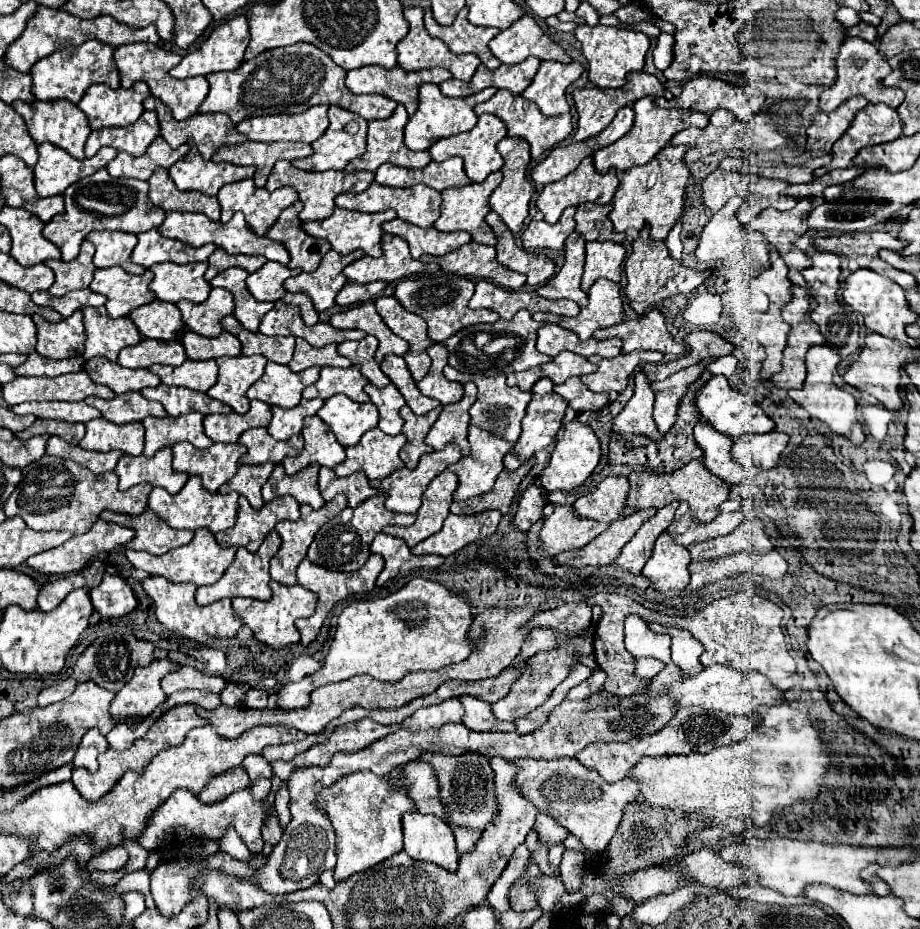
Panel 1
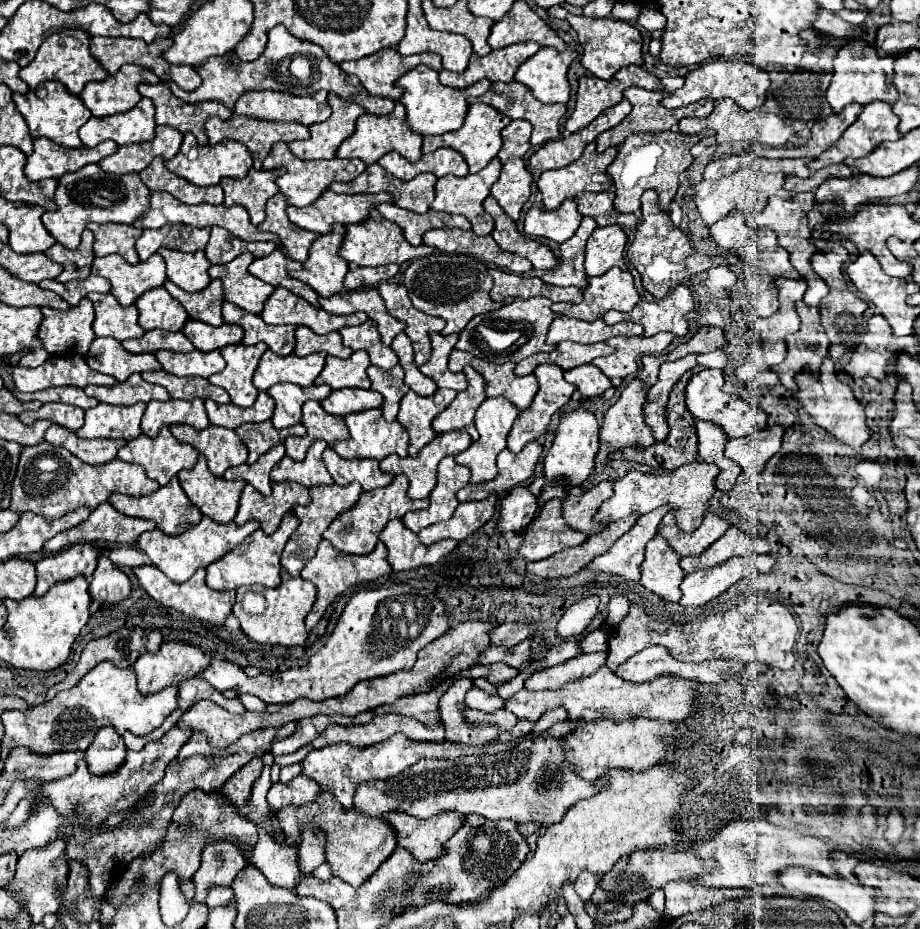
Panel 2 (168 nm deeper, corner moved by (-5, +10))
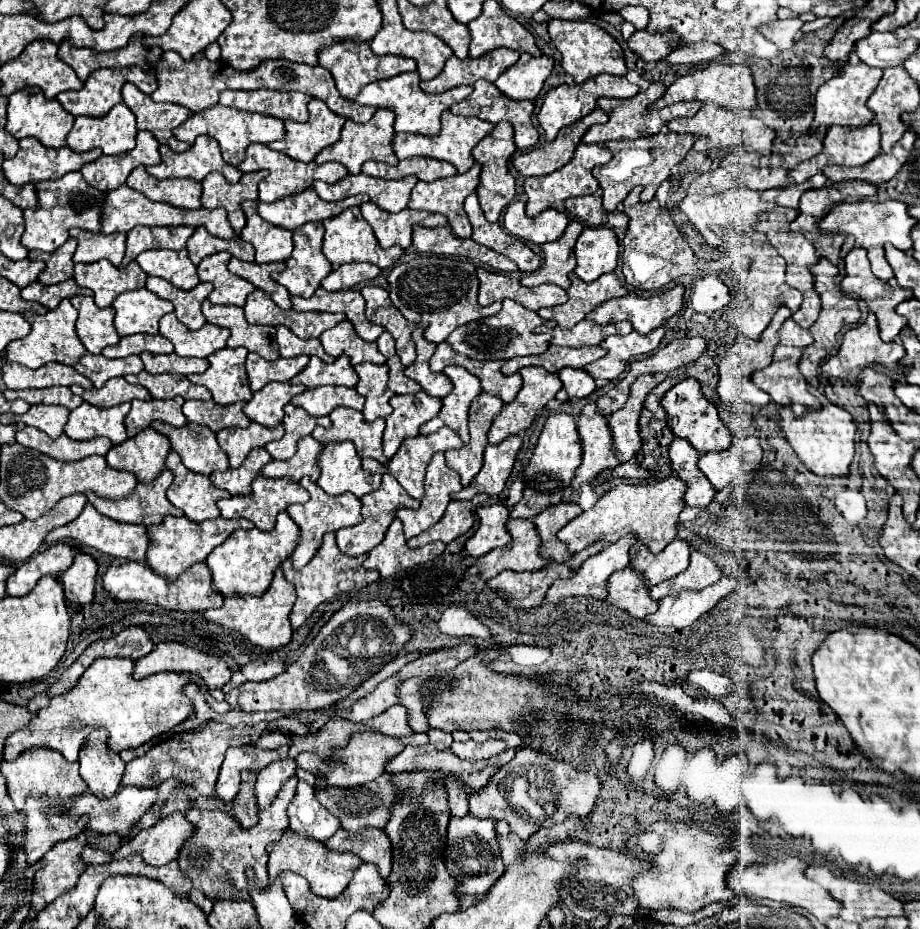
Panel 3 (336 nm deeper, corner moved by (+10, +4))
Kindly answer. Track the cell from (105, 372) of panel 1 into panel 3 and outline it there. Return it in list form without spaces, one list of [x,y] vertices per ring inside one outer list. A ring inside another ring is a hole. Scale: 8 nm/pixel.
[[[87,352],[87,356],[81,356],[81,360],[77,360],[77,364],[73,364],[73,368],[87,376],[95,388],[101,388],[107,380],[115,378],[115,376],[127,376],[127,374],[139,374],[143,370],[143,362],[139,356],[127,356],[127,358],[119,358],[119,360],[109,360],[105,356],[95,356],[91,352]]]

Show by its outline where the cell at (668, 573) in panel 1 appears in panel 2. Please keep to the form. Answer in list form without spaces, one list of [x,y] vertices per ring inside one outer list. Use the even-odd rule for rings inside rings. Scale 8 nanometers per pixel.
[[[660,534],[646,544],[646,558],[640,570],[642,586],[670,602],[678,602],[682,598],[680,582],[684,580],[684,572],[680,568],[680,554],[676,554],[676,550],[672,552]]]

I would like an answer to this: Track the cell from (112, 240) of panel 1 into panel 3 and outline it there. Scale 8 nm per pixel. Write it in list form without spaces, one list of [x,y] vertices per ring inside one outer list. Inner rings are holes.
[[[71,230],[71,236],[77,238],[79,246],[75,252],[73,262],[99,262],[103,258],[107,258],[111,264],[121,264],[123,254],[125,254],[125,234],[117,232],[117,234],[95,234],[95,232],[87,232],[87,230]]]

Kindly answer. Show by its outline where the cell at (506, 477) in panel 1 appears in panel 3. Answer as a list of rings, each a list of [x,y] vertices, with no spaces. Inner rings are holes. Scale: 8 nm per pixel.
[[[509,436],[501,444],[489,444],[485,450],[485,462],[481,472],[475,476],[475,480],[465,486],[461,492],[453,494],[453,500],[469,500],[475,494],[501,494],[501,490],[507,484],[507,478],[511,474],[511,468],[515,464],[517,452],[521,448],[519,436]]]

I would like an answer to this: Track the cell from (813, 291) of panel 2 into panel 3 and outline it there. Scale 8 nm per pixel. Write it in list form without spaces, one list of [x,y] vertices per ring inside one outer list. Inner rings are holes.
[[[809,284],[803,288],[803,304],[801,308],[793,314],[793,320],[801,326],[801,328],[811,328],[813,322],[817,320],[819,316],[819,310],[821,310],[821,300],[819,300],[819,294],[809,288]]]

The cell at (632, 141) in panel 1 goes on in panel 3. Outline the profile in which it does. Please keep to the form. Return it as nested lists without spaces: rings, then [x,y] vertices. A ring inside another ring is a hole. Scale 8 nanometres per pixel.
[[[651,82],[649,88],[645,92],[639,92],[637,96],[629,98],[629,100],[619,100],[619,98],[599,98],[597,100],[597,106],[601,110],[605,110],[609,114],[609,122],[607,124],[597,124],[597,126],[591,126],[587,130],[587,134],[583,136],[583,142],[585,144],[603,144],[607,140],[619,140],[619,138],[643,138],[643,136],[651,136],[651,134],[657,134],[659,128],[661,128],[661,122],[659,120],[647,120],[647,116],[651,114],[649,106],[661,96],[661,84],[659,82]]]

